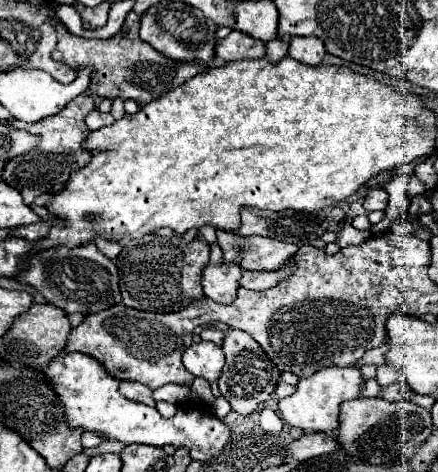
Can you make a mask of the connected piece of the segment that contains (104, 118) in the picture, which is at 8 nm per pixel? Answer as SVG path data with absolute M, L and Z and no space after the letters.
M92 110L88 116L86 116L86 126L90 128L90 130L96 130L96 128L102 128L102 126L108 126L108 124L112 124L114 122L114 118L112 118L112 114L110 112L100 112L100 110Z

